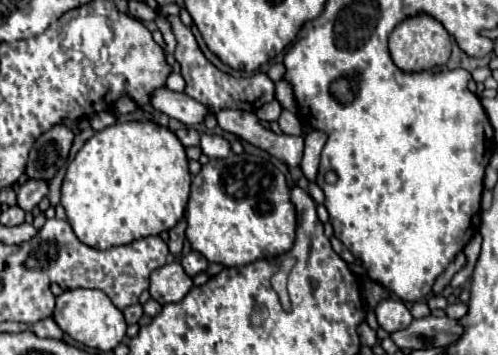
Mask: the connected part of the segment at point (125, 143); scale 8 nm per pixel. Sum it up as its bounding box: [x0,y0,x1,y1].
[60,121,188,249]

